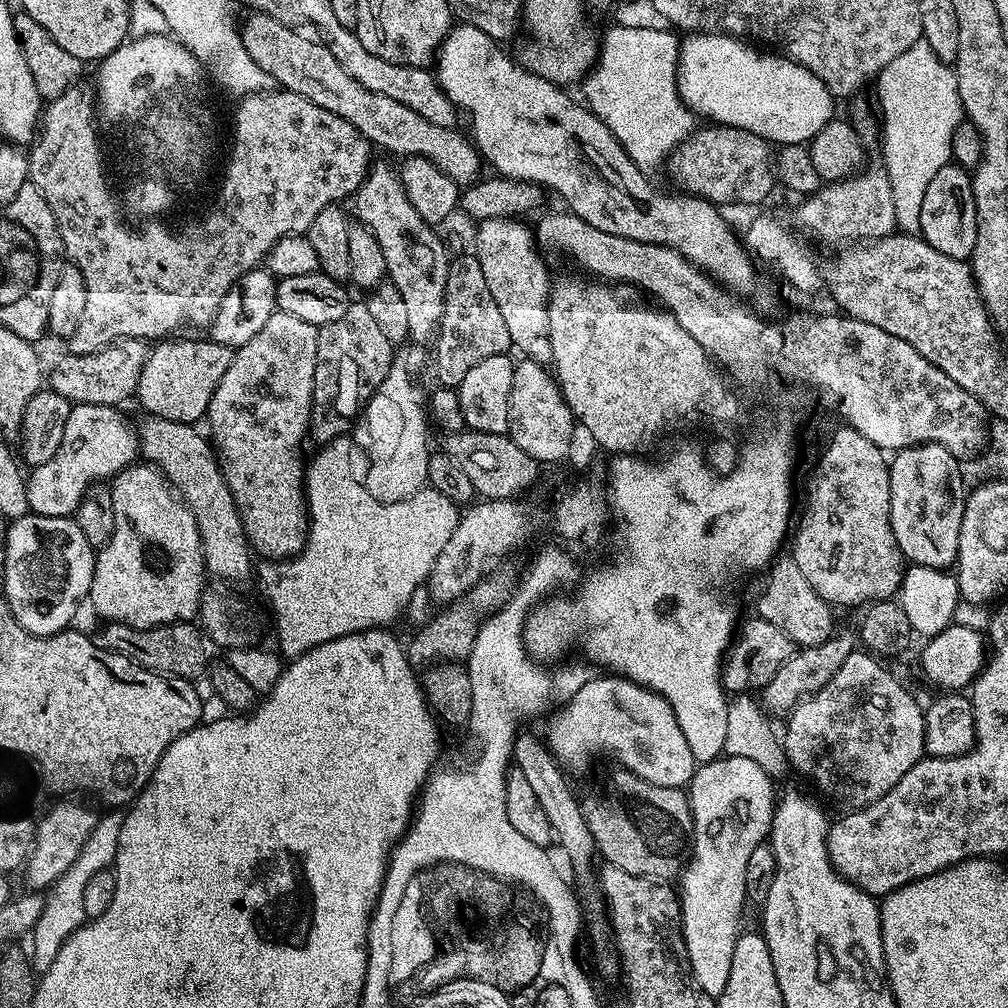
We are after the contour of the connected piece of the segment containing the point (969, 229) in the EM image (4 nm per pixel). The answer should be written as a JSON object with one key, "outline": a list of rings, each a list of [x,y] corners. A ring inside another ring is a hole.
{"outline":[[[950,162],[934,174],[930,186],[926,186],[926,195],[922,198],[922,218],[920,219],[921,240],[925,240],[938,254],[946,254],[946,258],[967,261],[972,255],[978,238],[978,222],[976,207],[972,193],[972,177],[969,169]]]}

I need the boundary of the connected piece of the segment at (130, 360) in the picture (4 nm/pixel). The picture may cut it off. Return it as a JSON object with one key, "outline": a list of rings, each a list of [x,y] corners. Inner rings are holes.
{"outline":[[[118,340],[94,354],[64,354],[52,368],[51,391],[62,394],[62,398],[71,400],[73,404],[123,405],[123,400],[136,391],[138,374],[142,374],[142,366],[146,366],[149,351],[149,345],[145,341]]]}

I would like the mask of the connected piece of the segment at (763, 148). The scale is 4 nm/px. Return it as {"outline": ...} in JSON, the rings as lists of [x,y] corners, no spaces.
{"outline":[[[701,127],[672,152],[666,162],[673,182],[687,195],[710,200],[717,206],[732,202],[758,204],[776,187],[774,154],[768,141],[738,127]]]}

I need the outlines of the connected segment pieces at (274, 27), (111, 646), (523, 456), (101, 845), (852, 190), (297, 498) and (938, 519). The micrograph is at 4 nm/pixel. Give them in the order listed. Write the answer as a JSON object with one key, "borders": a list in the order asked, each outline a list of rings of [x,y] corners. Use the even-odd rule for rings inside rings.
{"borders":[[[[253,11],[251,15],[240,28],[242,42],[246,50],[250,50],[250,58],[254,58],[258,66],[273,76],[283,91],[302,94],[302,98],[310,98],[314,106],[322,106],[322,110],[330,110],[330,114],[346,118],[346,122],[357,128],[368,143],[377,149],[385,148],[399,158],[426,158],[461,186],[477,182],[481,175],[482,157],[465,133],[463,136],[456,128],[434,126],[434,122],[426,122],[426,118],[414,114],[410,106],[402,106],[402,102],[394,102],[394,98],[385,98],[383,94],[374,94],[374,90],[366,90],[362,82],[350,78],[350,74],[338,66],[338,58],[334,58],[334,54],[330,54],[330,50],[319,39],[303,31],[287,28],[264,12]]],[[[115,622],[105,623],[104,626],[98,635],[100,647],[108,652],[122,654],[151,672],[159,672],[161,676],[180,676],[184,680],[195,681],[196,676],[203,677],[209,667],[210,659],[208,660],[208,652],[204,649],[205,637],[195,623],[158,625],[157,628],[148,629],[136,629]]],[[[465,430],[449,432],[443,437],[442,451],[462,470],[466,470],[466,478],[474,486],[476,496],[486,500],[511,500],[519,497],[536,480],[536,475],[542,471],[541,465],[522,446],[518,446],[507,434],[482,434]]],[[[108,810],[108,812],[97,819],[94,830],[90,838],[86,838],[86,846],[82,846],[82,854],[74,858],[74,863],[62,878],[53,882],[51,888],[47,889],[44,897],[44,909],[41,917],[38,918],[34,929],[36,941],[30,947],[30,963],[37,973],[43,974],[58,958],[58,950],[66,942],[74,930],[78,930],[89,919],[85,908],[82,907],[82,897],[86,890],[86,882],[94,878],[94,874],[111,869],[116,863],[116,851],[118,850],[118,834],[122,834],[122,822],[124,821],[124,812],[120,810]]],[[[882,166],[865,167],[846,180],[825,183],[819,192],[803,201],[796,216],[804,228],[809,228],[820,240],[844,240],[842,242],[867,242],[897,231],[892,187],[888,171]]],[[[277,311],[270,314],[266,321],[266,326],[246,342],[246,346],[235,349],[230,362],[230,370],[222,374],[222,382],[214,390],[210,398],[210,406],[206,417],[207,431],[210,433],[211,443],[220,462],[220,470],[226,478],[226,486],[230,486],[230,494],[236,503],[238,514],[242,518],[244,533],[248,535],[249,545],[257,553],[261,552],[261,557],[274,560],[286,560],[289,556],[297,556],[304,548],[304,543],[308,540],[308,498],[306,495],[306,468],[304,472],[304,439],[307,441],[310,436],[310,425],[312,422],[312,395],[314,394],[314,366],[318,358],[318,334],[319,327],[310,322],[302,322],[302,318],[297,318],[295,314],[286,314]]],[[[915,444],[891,457],[890,526],[905,561],[945,570],[955,565],[966,499],[960,464],[946,446],[937,444]]]]}

